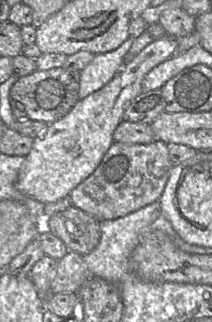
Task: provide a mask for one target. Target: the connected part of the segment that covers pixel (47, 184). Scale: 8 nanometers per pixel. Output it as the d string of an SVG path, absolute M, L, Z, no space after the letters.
M154 39L133 59L124 63L101 89L91 93L61 119L48 124L44 133L34 138L16 182L16 189L43 204L68 197L70 192L98 167L113 144L113 133L123 120L127 105L142 92L142 81L154 67L177 53L178 39Z

